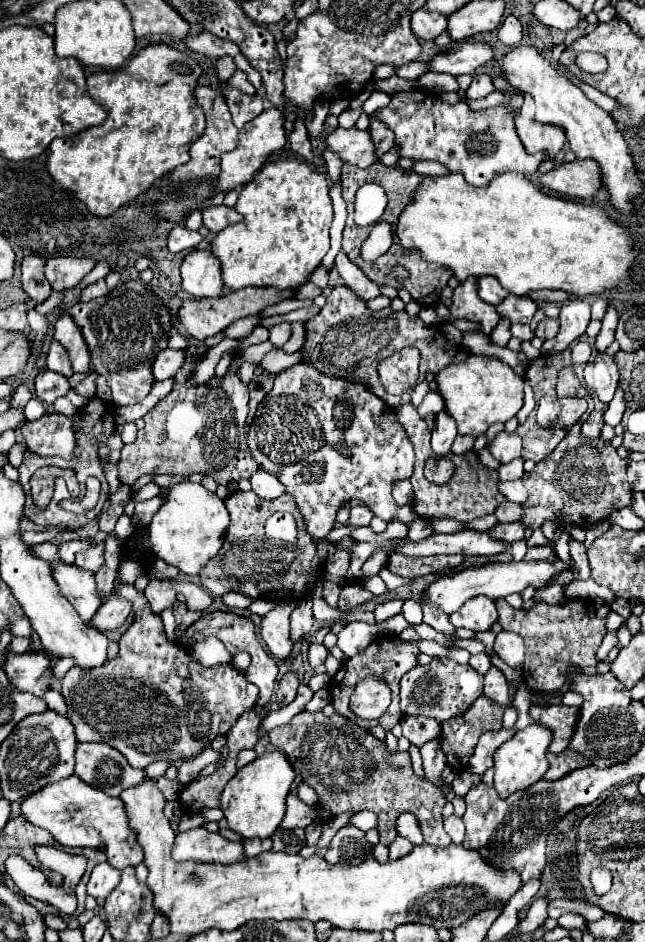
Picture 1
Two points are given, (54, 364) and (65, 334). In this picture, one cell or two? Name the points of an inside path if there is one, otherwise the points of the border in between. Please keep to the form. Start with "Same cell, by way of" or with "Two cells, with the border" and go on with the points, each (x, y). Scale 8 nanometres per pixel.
Two cells, with the border (55, 339), (60, 344), (62, 344), (62, 346), (68, 351), (72, 363), (72, 368), (75, 373)

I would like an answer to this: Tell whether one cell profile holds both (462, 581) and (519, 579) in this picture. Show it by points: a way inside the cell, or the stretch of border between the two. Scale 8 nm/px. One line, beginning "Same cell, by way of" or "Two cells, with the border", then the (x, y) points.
Same cell, by way of (491, 573)

